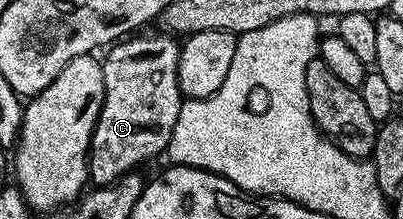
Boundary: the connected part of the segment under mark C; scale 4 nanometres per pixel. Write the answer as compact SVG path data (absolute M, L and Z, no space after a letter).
M142 31L137 35L127 36L125 39L109 46L105 50L104 56L101 58L102 70L104 71L104 103L102 110L98 116L98 122L94 128L94 134L90 140L90 176L89 180L95 186L113 185L114 182L119 181L126 173L135 172L139 167L145 163L149 157L154 157L158 152L165 150L170 143L170 136L172 135L172 127L176 127L176 115L180 115L180 107L183 103L182 88L178 86L178 54L180 52L180 45L171 34L165 31L157 31L158 33L146 33L150 31Z

